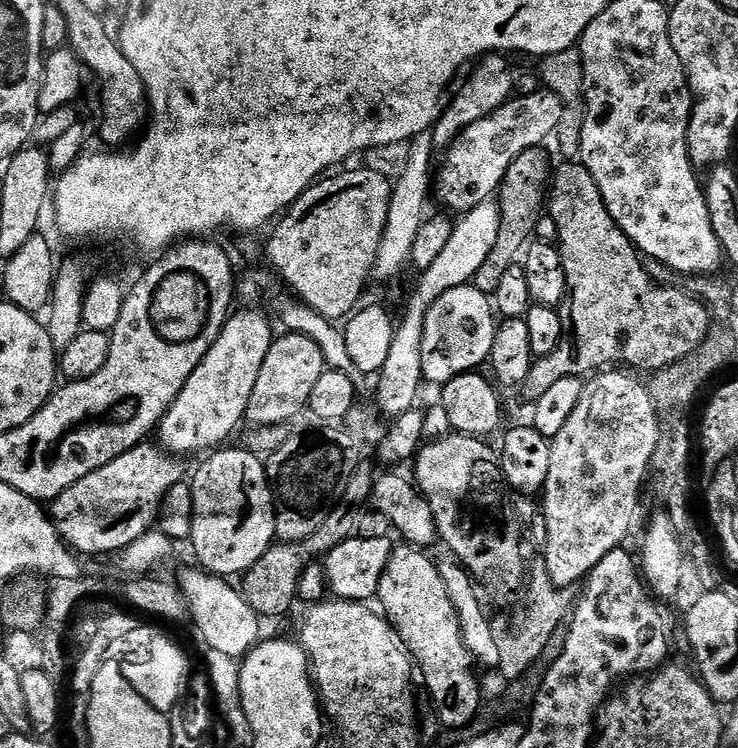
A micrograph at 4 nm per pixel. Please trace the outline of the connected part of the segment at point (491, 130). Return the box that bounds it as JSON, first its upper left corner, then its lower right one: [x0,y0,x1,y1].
[435,90,559,214]

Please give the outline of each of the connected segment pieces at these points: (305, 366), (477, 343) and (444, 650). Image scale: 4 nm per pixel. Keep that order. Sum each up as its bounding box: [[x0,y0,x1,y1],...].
[[247,335,325,428],[422,286,497,386],[378,547,481,730]]

